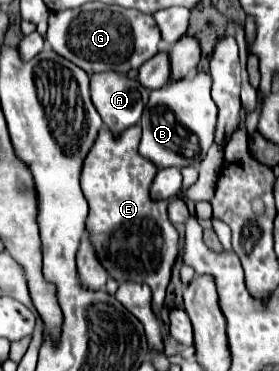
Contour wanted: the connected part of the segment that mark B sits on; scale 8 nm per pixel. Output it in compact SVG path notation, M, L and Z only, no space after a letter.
M196 73L190 79L170 81L164 89L150 93L142 115L140 155L154 161L156 167L188 167L198 165L214 143L214 125L218 119L216 103L210 97L212 79L208 73Z

